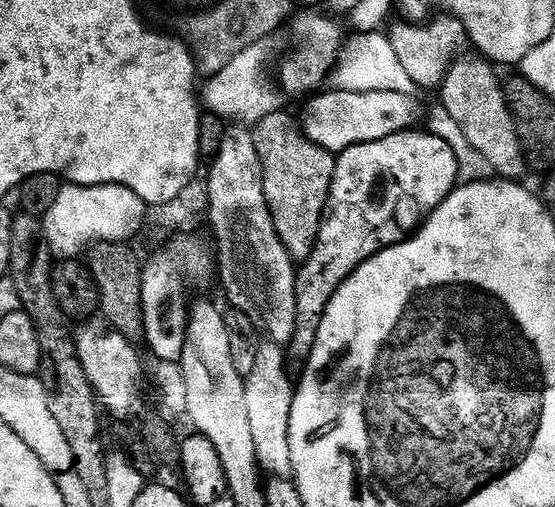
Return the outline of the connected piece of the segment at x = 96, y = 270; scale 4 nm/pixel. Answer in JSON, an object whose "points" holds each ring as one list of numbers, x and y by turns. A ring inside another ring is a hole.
{"points":[[126,242,96,243,90,248,85,259,92,277,99,290,101,315,111,322,110,330,117,335,124,335,136,345,145,339,145,321,143,320,143,267,141,259]]}

